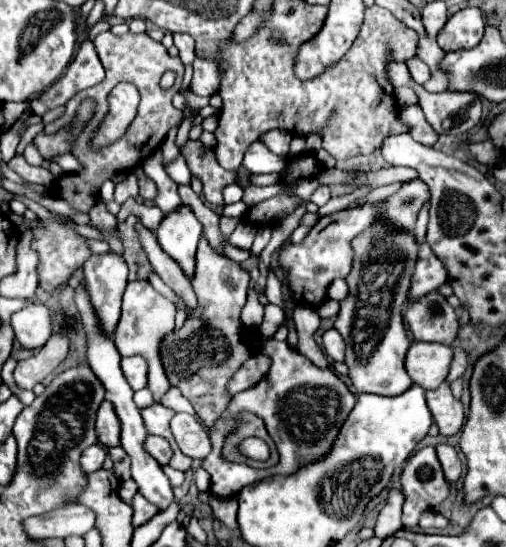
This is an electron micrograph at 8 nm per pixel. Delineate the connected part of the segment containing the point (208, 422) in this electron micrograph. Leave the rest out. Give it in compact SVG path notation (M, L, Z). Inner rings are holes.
M202 237L196 253L196 275L192 287L196 291L200 307L192 311L192 317L178 333L168 333L162 343L162 363L168 381L176 385L186 399L194 405L204 427L212 427L220 413L224 413L230 397L226 395L226 383L232 373L250 357L248 345L242 343L238 329L240 311L246 305L250 273L236 261L216 253Z

